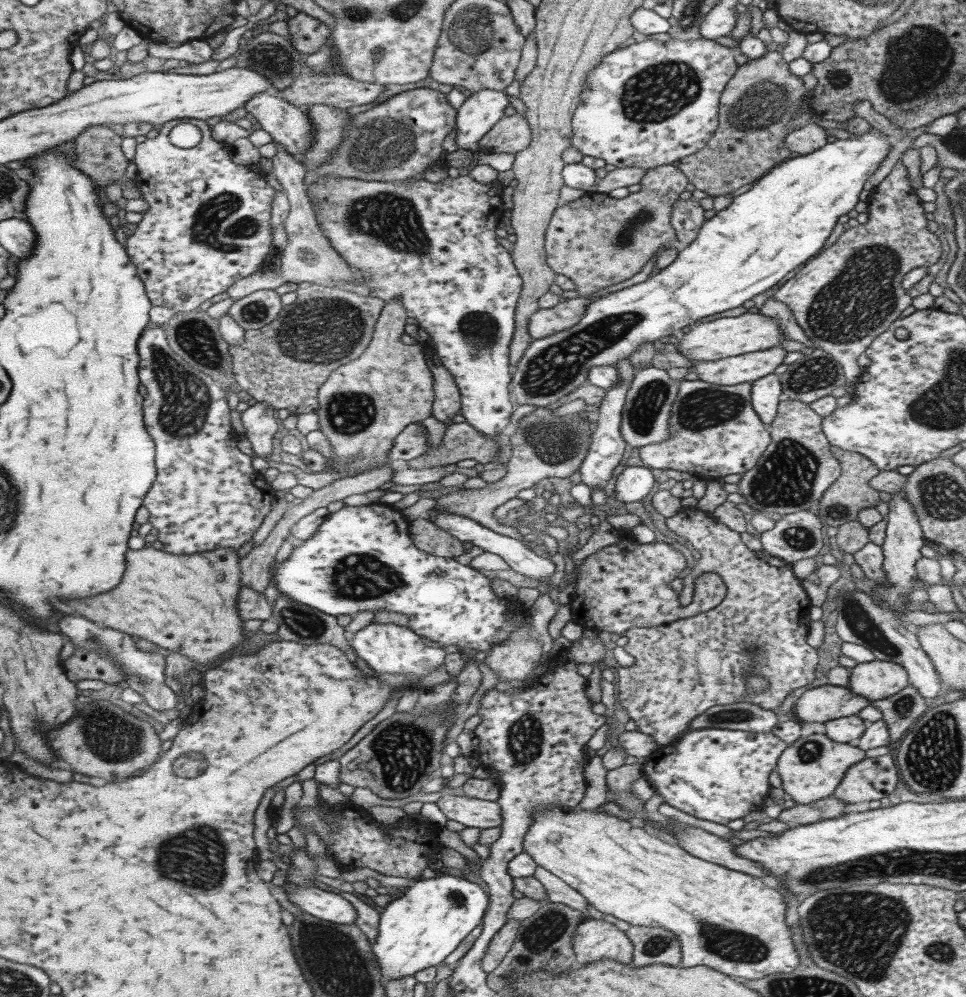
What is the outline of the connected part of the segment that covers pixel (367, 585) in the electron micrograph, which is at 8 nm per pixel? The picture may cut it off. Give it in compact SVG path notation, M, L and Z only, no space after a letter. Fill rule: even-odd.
M371 503L361 506L347 506L329 513L320 528L301 542L296 541L293 551L284 562L272 562L274 586L286 599L296 604L315 608L332 617L355 616L357 612L371 610L375 613L386 609L401 612L410 618L406 628L410 628L421 639L432 639L441 643L441 648L456 644L460 652L474 653L484 657L492 647L504 643L512 632L530 622L528 610L526 620L512 625L507 619L523 607L516 601L508 601L495 596L491 588L489 574L459 564L450 557L438 557L424 552L412 542L409 535L410 520L404 513L387 504Z

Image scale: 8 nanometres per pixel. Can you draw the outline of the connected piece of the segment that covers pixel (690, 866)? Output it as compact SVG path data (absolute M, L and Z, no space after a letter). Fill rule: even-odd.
M548 805L546 808L539 808L534 813L532 825L527 829L527 835L522 843L524 852L530 854L536 862L537 866L542 866L546 870L559 876L568 886L577 890L586 898L588 904L594 906L600 912L612 914L624 922L628 922L634 926L656 926L662 927L672 934L678 935L680 939L681 962L680 967L692 968L695 966L708 966L714 968L718 972L733 977L737 980L756 980L768 974L776 974L776 972L792 972L800 965L800 954L796 952L796 944L792 942L791 927L786 924L787 902L781 892L778 892L770 886L766 886L760 877L750 876L748 873L733 871L724 867L724 865L714 864L707 860L702 860L692 856L682 847L658 837L648 829L642 828L640 825L634 825L632 822L614 815L608 815L604 811L598 809L592 810L574 810L564 805Z

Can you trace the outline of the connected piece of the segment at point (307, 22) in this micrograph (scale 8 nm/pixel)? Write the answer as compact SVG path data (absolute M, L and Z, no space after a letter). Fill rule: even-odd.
M302 11L288 20L288 32L292 46L306 56L330 43L328 25Z

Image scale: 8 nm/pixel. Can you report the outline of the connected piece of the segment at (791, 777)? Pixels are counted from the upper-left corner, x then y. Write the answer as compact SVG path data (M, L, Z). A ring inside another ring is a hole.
M814 733L802 736L789 744L780 759L775 771L782 779L782 787L787 798L792 798L796 804L808 804L815 800L829 797L840 786L848 768L865 758L864 751L856 743L841 743L833 741L825 734Z

